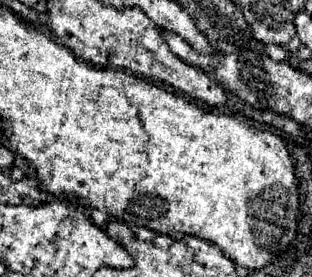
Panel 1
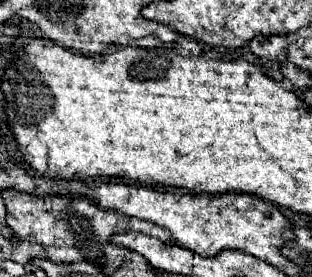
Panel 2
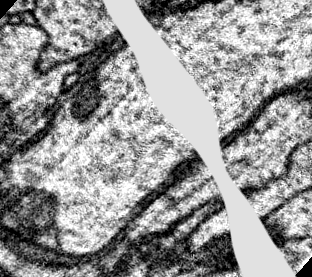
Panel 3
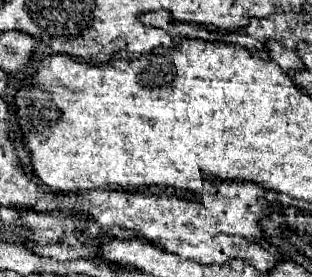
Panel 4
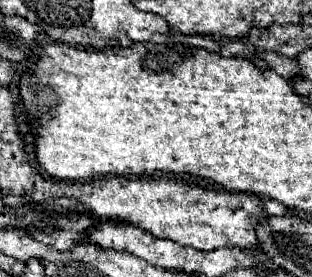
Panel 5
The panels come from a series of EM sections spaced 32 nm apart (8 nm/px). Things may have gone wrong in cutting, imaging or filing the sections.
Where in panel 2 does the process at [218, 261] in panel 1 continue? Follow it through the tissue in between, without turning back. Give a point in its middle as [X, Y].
[97, 1]

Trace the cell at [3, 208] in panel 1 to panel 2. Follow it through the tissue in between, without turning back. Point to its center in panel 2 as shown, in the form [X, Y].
[222, 4]

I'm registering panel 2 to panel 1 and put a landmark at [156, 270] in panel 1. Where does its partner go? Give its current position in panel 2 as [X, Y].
[121, 12]

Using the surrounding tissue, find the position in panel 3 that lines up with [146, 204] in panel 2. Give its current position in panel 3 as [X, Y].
[193, 192]

